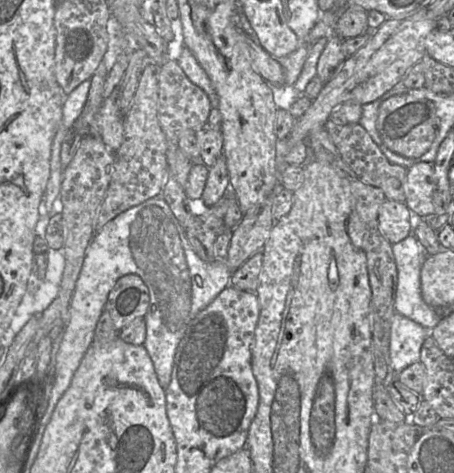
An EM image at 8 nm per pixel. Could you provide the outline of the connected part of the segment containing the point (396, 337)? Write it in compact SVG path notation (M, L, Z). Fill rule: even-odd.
M395 313L390 326L390 361L396 374L419 362L420 350L430 331L415 321Z

